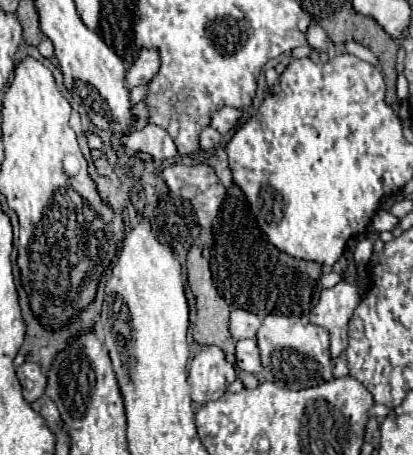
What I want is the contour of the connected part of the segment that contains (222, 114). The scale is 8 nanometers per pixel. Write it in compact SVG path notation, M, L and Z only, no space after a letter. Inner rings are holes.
M233 107L219 109L211 117L211 127L215 127L219 133L227 133L227 131L231 131L235 127L235 123L239 121L239 117L241 117L241 111L235 111Z

